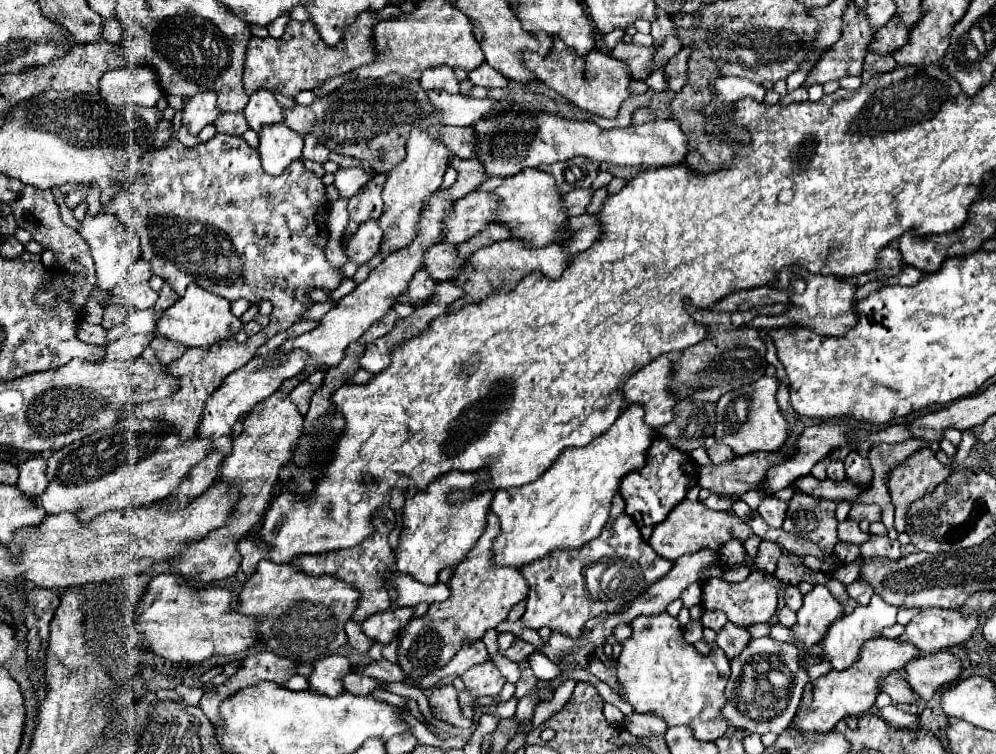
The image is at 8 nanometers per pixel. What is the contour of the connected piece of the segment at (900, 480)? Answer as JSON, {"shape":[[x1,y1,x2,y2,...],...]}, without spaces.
{"shape":[[923,447,889,472,886,477,886,485,895,507,894,527,898,533,905,532,906,514,910,505,931,493,939,483,946,481,951,471,953,471,951,467,945,467,937,461,935,453,929,447]]}

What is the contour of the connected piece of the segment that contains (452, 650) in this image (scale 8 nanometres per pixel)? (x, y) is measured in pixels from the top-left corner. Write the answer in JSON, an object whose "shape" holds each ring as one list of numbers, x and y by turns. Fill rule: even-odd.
{"shape":[[489,511,485,533,471,549,467,559,455,567,453,577,449,579,449,599,431,605,423,617,417,617,401,631,399,665,409,679,421,679,431,671,447,665,467,639,481,639,487,629,493,629,501,621,505,621,507,613,515,603,523,601,529,595,527,581,523,581,519,569,499,567,491,561,493,541,499,535,499,529,499,517]]}

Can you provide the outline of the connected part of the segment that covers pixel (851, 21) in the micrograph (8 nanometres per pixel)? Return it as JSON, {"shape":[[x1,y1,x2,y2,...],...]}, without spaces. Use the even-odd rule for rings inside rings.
{"shape":[[851,1,843,13,843,27,839,41,821,57,821,63,817,63,811,73,807,75,807,83,813,85,813,83,827,83,827,81,833,81,833,79,841,79,841,77,847,77,847,75,861,75,861,69,863,69,863,59,869,51,869,45,871,45,871,37,875,37,875,29,871,27,869,23,869,17,857,9,857,5]]}

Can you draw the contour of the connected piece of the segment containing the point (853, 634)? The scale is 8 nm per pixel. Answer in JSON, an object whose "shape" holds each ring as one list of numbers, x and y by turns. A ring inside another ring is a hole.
{"shape":[[873,595,871,597,871,603,869,605,857,605,855,611,851,615,845,615,841,619,837,619,827,637,821,641,821,647,825,651,825,659,831,661,833,669,847,669,849,665,853,665,855,661,859,661,859,653,863,649,863,643,869,641,869,639,877,639,881,635,883,629,887,627,893,627,897,623,897,609,887,605,879,595]]}

